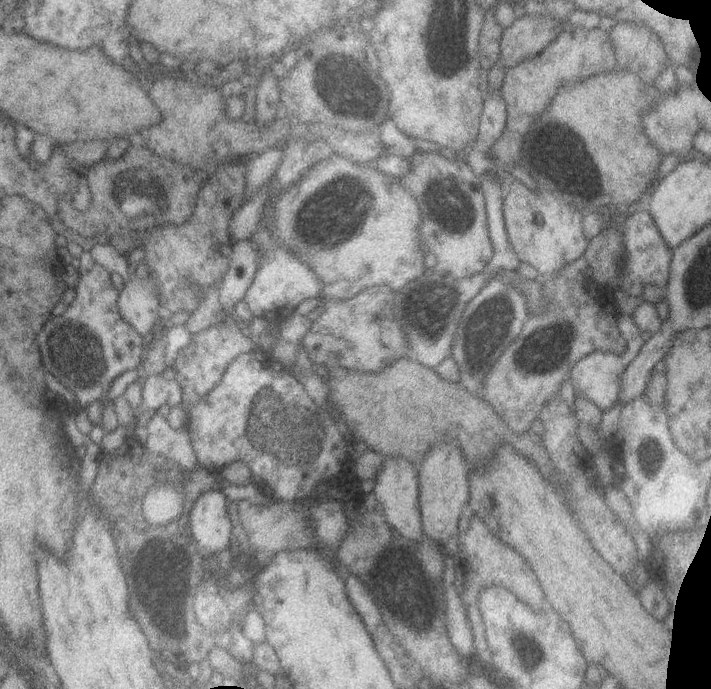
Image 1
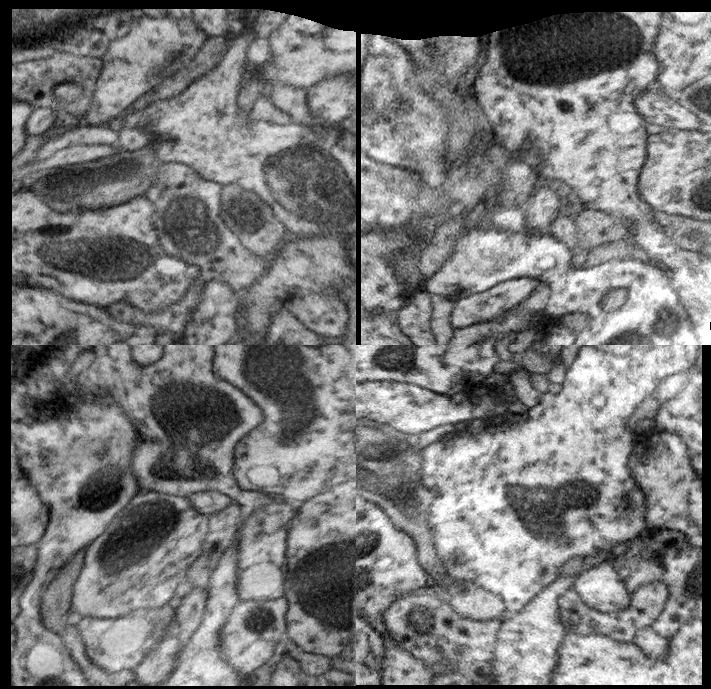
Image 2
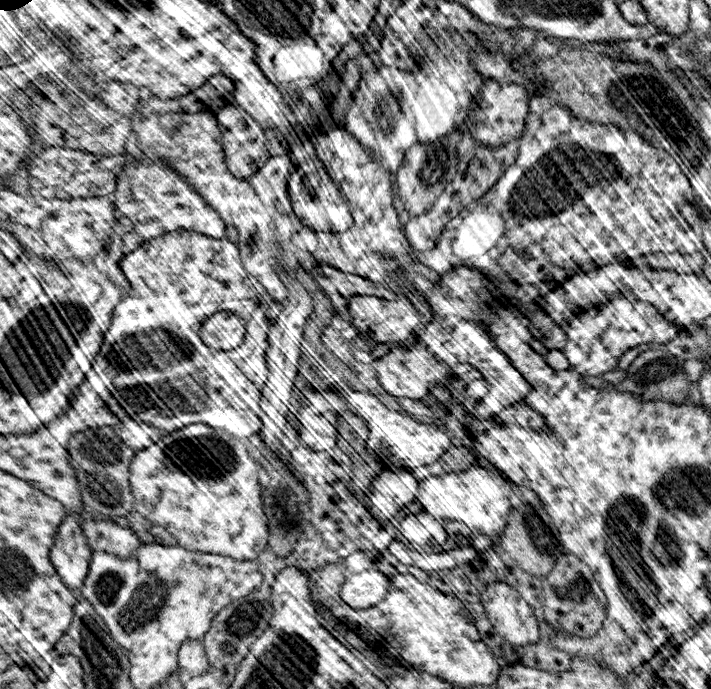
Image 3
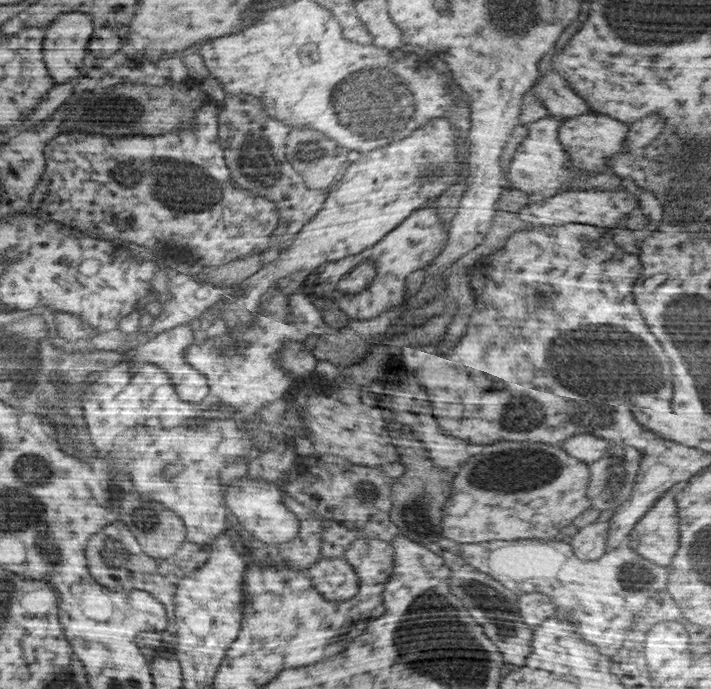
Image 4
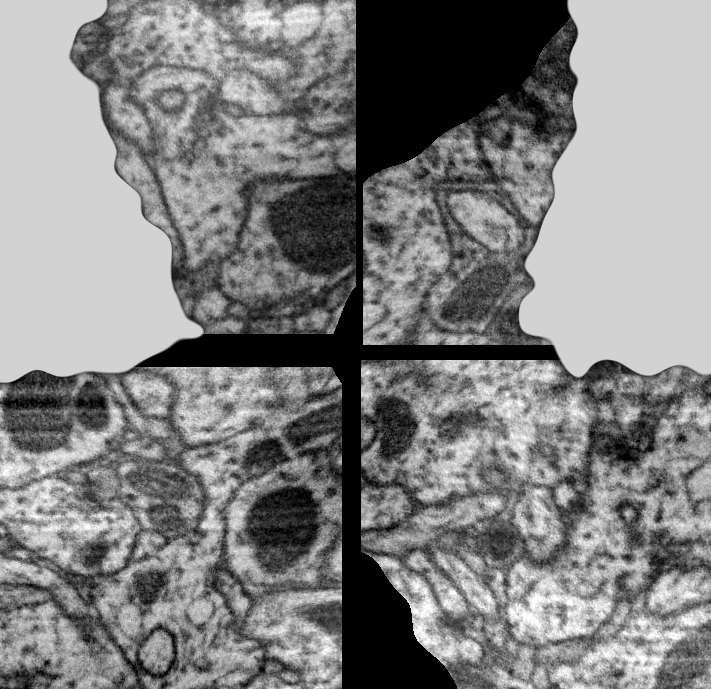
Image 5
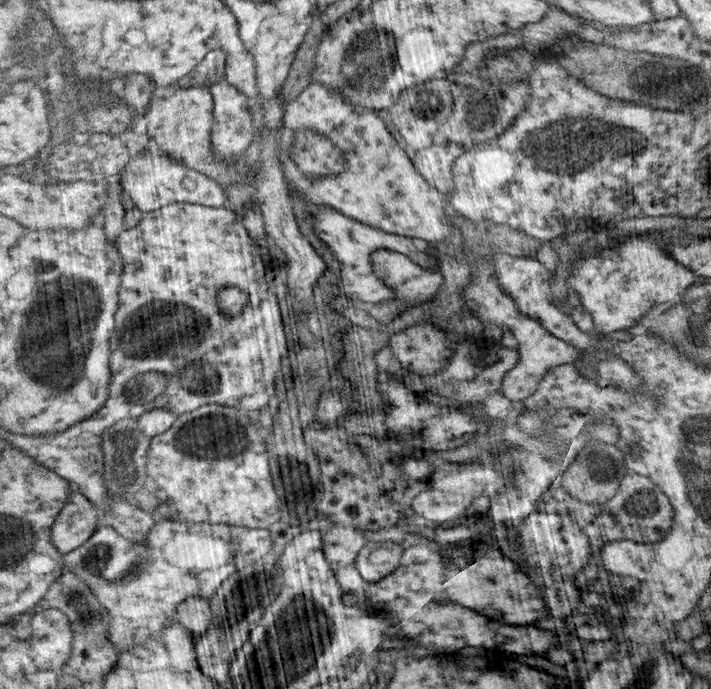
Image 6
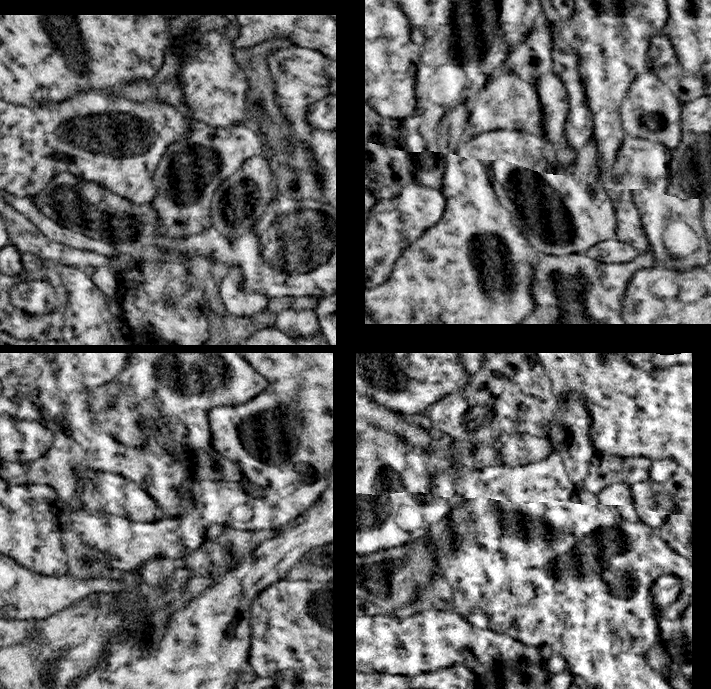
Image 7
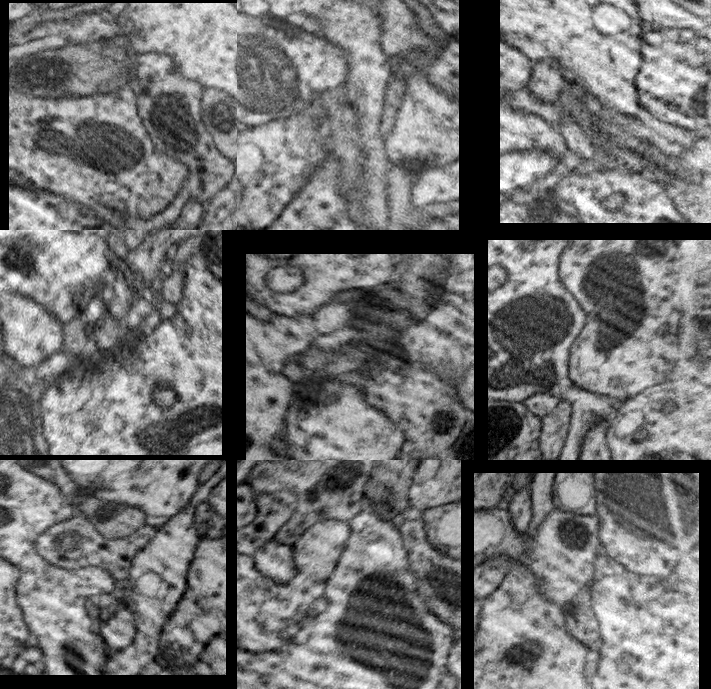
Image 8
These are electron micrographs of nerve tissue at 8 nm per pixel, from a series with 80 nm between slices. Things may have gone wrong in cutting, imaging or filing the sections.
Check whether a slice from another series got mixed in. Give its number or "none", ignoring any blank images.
1

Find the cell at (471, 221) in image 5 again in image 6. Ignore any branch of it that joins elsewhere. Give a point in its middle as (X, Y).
(554, 544)

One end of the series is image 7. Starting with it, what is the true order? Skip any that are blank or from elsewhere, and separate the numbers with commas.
7, 2, 8, 4, 6, 3, 5

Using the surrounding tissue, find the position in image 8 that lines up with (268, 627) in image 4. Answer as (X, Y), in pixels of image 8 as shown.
(213, 592)

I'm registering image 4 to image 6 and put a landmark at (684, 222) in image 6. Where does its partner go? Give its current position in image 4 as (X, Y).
(31, 230)

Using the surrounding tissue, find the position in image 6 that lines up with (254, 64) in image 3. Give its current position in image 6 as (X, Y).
(237, 36)

